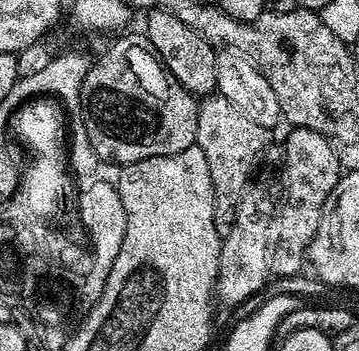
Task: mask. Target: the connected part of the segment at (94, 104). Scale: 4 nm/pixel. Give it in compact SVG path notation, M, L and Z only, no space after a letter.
M127 39L117 40L100 59L96 58L92 62L84 79L82 116L89 144L100 160L108 159L111 163L119 163L118 165L181 153L181 149L195 146L199 99L187 92L169 74L154 51L140 43L130 43Z

